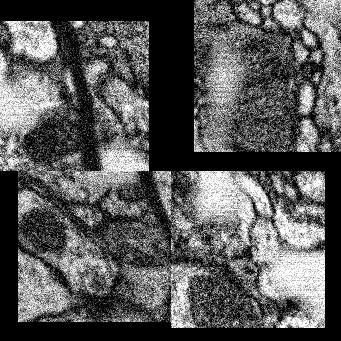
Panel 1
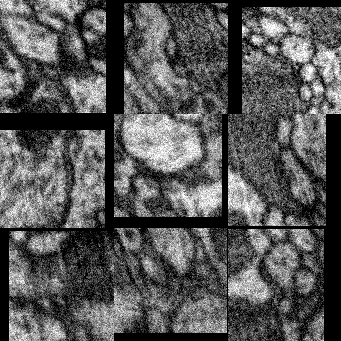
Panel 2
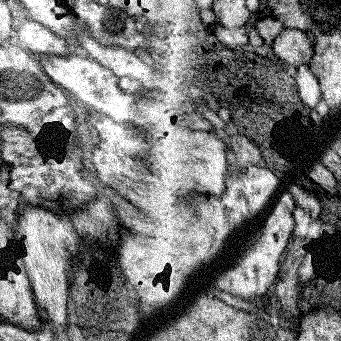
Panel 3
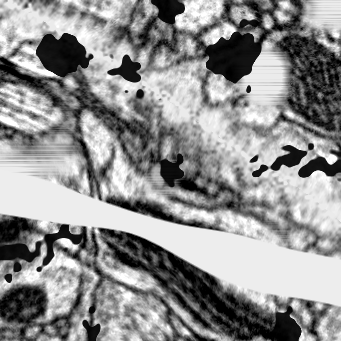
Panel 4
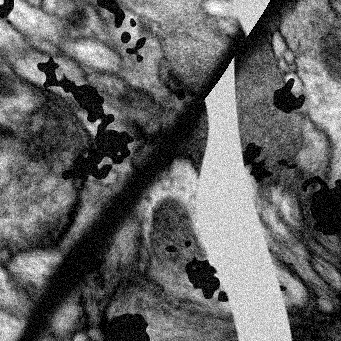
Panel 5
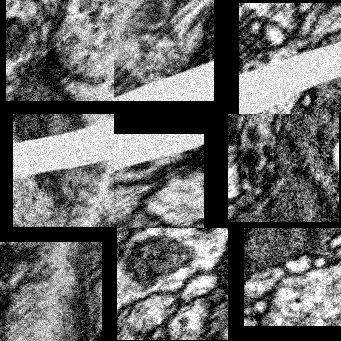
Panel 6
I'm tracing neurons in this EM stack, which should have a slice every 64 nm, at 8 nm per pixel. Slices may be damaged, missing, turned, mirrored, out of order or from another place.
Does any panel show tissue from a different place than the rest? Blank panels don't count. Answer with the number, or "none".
4

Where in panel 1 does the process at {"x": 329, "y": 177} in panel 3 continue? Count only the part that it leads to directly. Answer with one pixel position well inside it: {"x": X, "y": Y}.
{"x": 309, "y": 143}

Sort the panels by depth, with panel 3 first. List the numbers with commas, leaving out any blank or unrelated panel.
3, 5, 2, 6, 1

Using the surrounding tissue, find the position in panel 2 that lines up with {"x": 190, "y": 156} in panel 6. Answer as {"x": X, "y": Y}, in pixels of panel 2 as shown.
{"x": 119, "y": 120}

